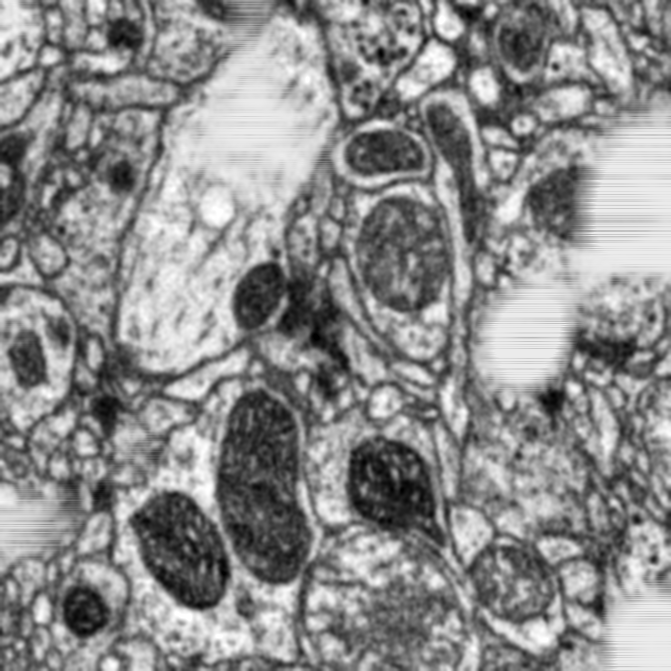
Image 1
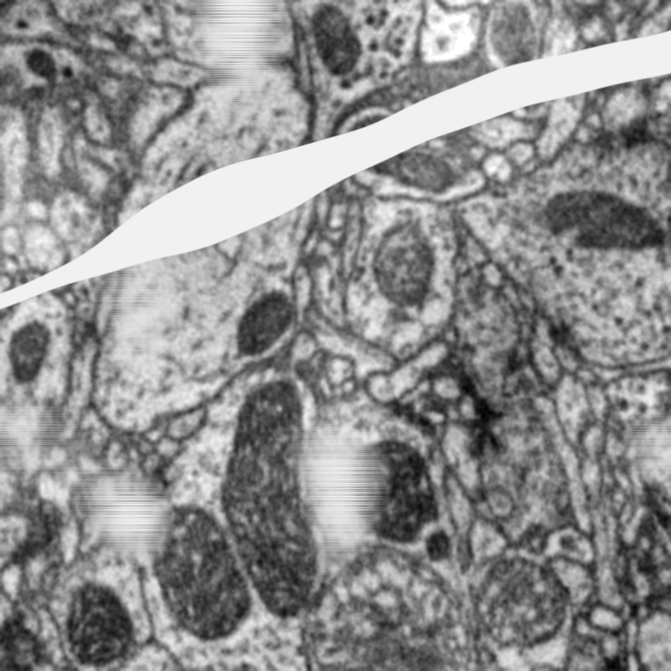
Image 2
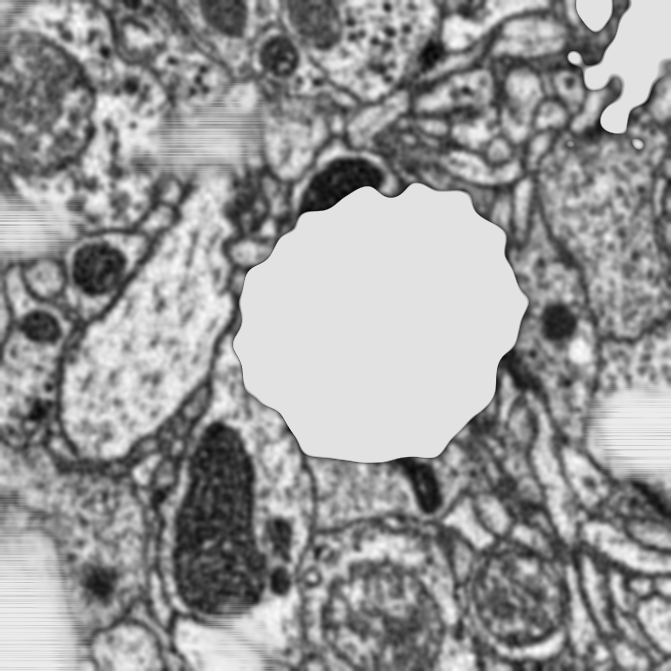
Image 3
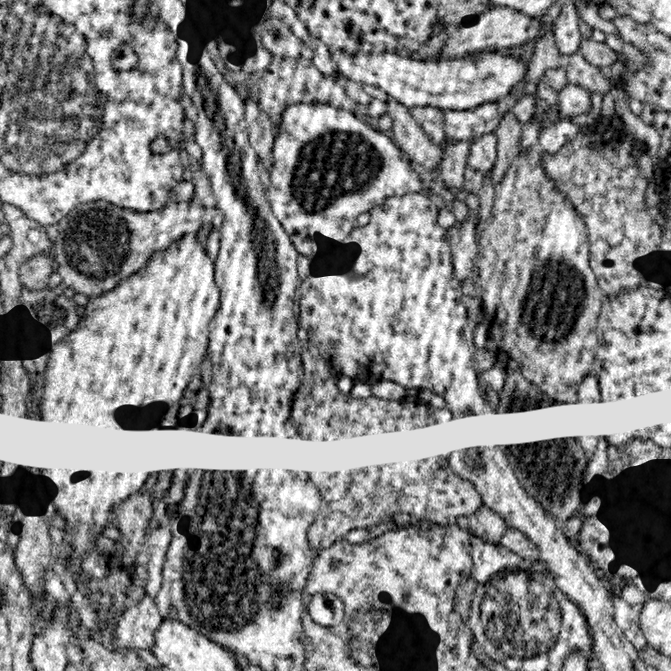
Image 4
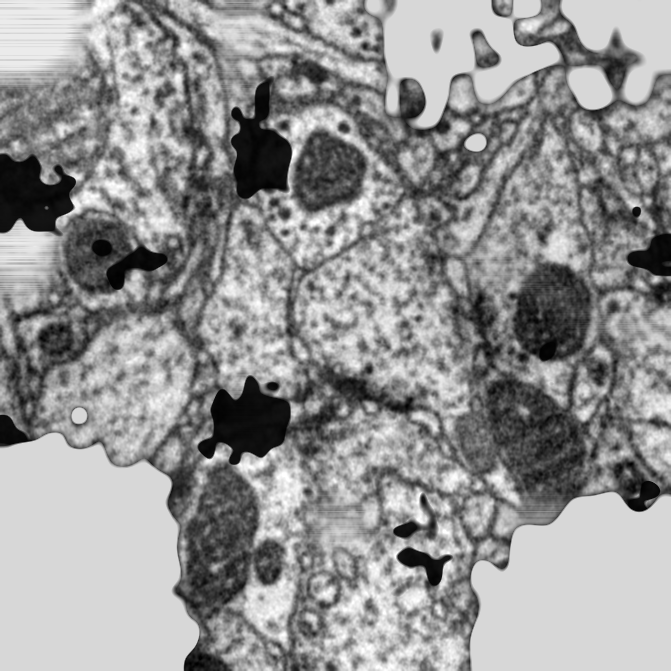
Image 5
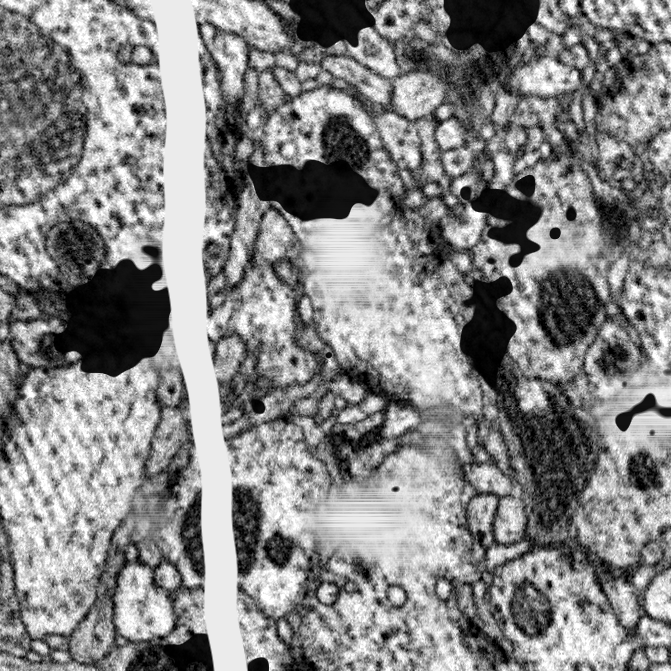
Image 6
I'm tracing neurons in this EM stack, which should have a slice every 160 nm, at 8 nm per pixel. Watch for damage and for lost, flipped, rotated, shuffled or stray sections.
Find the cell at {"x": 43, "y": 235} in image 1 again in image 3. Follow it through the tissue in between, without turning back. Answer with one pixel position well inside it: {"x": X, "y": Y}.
{"x": 45, "y": 275}

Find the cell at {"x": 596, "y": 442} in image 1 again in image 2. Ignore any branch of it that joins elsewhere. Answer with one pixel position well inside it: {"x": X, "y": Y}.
{"x": 606, "y": 527}

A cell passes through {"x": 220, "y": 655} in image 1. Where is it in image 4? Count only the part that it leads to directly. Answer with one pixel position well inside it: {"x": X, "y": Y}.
{"x": 240, "y": 552}

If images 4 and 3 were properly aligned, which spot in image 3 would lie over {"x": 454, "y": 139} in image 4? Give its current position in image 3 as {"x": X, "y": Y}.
{"x": 454, "y": 151}

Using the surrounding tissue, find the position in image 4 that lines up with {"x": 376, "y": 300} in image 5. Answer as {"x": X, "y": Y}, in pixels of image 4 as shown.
{"x": 375, "y": 285}

